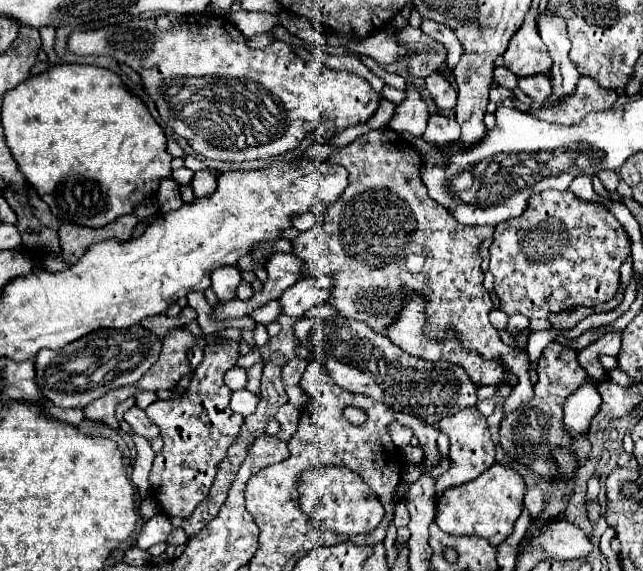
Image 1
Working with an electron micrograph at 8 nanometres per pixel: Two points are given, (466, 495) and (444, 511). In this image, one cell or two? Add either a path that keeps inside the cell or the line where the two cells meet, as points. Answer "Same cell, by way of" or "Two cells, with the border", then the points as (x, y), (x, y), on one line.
Same cell, by way of (456, 505)

